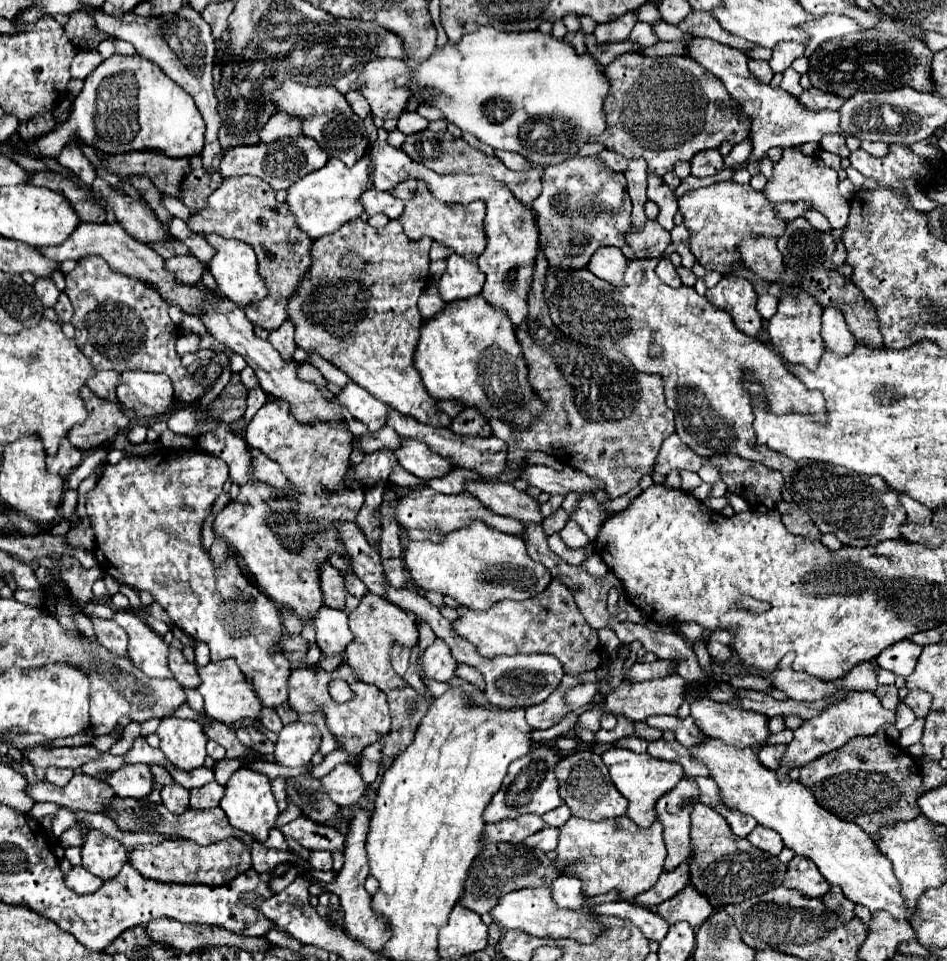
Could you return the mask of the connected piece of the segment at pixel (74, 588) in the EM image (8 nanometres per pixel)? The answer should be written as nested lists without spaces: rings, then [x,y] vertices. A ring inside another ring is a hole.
[[[63,557],[63,559],[59,559],[59,563],[61,563],[61,577],[59,579],[69,587],[71,597],[81,607],[93,603],[91,587],[97,579],[103,577],[101,567],[97,565],[93,569],[85,569],[85,567],[81,567],[81,563],[77,559],[71,559],[71,557]]]

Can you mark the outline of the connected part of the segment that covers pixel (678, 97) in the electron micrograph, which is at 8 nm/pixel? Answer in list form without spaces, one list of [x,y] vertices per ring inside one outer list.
[[[625,53],[603,71],[611,81],[611,91],[605,99],[607,131],[595,141],[627,159],[643,159],[649,173],[663,177],[673,171],[675,163],[691,163],[691,157],[703,149],[719,149],[723,141],[737,145],[749,137],[749,117],[741,109],[735,111],[737,101],[727,93],[723,83],[691,57],[645,57],[639,53]]]

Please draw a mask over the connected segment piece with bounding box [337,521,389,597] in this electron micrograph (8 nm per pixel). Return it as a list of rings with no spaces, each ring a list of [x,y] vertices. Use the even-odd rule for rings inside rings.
[[[349,521],[337,523],[339,535],[343,539],[345,551],[351,555],[349,563],[355,569],[355,575],[367,585],[367,589],[379,597],[383,597],[383,585],[389,585],[383,575],[383,565],[379,551],[371,547],[363,535],[363,531]]]

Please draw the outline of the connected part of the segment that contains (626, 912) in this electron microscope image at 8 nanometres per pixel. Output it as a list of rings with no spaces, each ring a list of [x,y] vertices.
[[[615,901],[615,903],[605,903],[599,909],[595,909],[601,915],[615,915],[619,919],[631,921],[635,927],[641,929],[641,933],[649,939],[649,941],[663,941],[669,925],[667,921],[663,921],[663,917],[659,917],[657,913],[643,909],[639,905],[633,905],[629,901]]]

